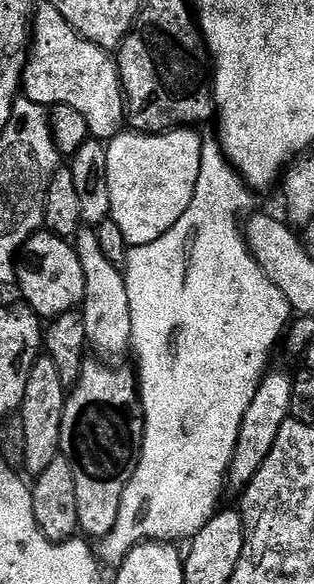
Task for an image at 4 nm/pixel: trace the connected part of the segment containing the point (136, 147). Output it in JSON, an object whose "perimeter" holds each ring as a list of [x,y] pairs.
{"perimeter":[[[177,127],[174,130],[161,131],[160,134],[144,132],[122,132],[110,139],[106,145],[108,184],[107,214],[116,224],[128,247],[154,243],[165,235],[179,217],[183,216],[194,198],[195,184],[202,170],[202,144],[204,139],[192,127]]]}

